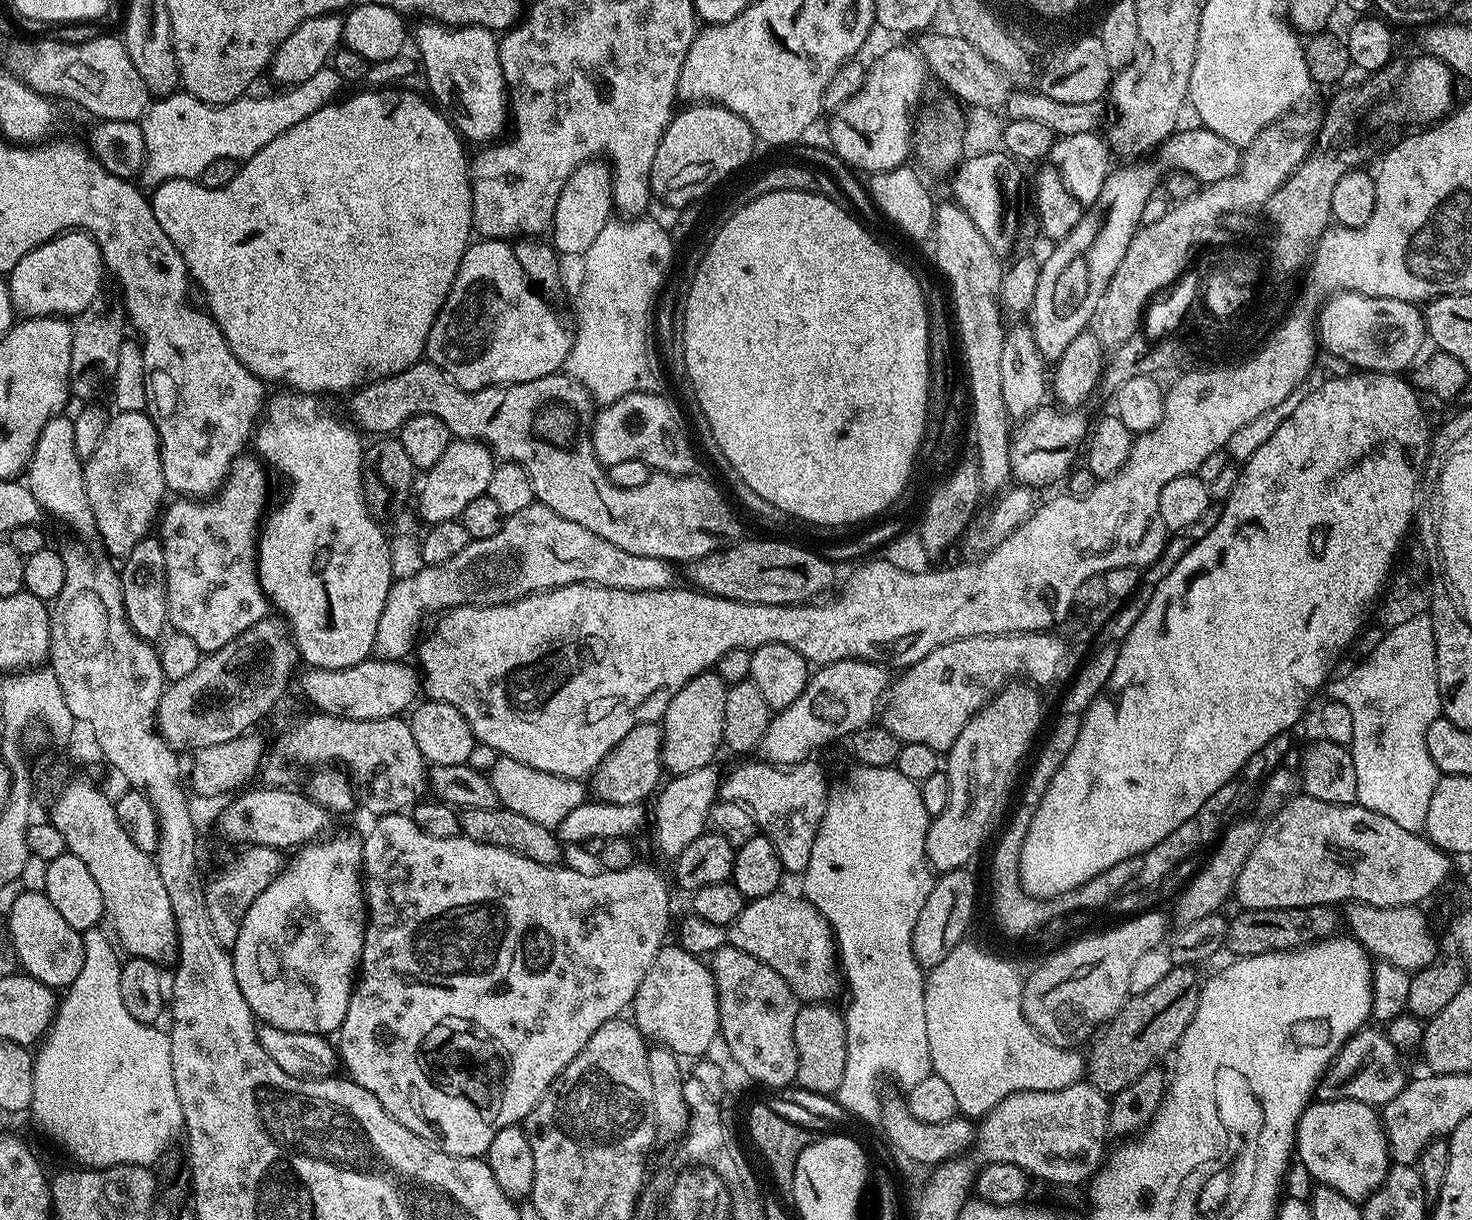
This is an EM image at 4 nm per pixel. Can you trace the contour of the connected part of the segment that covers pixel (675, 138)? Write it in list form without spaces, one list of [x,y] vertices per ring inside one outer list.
[[[701,103],[697,106],[690,106],[686,112],[679,112],[673,115],[668,124],[667,130],[662,134],[658,142],[658,150],[654,154],[654,166],[650,170],[648,186],[653,197],[656,196],[664,204],[669,204],[675,210],[683,210],[688,203],[694,202],[696,195],[704,192],[712,181],[720,179],[728,169],[735,168],[740,160],[749,159],[752,153],[754,137],[750,126],[736,114],[719,105]]]

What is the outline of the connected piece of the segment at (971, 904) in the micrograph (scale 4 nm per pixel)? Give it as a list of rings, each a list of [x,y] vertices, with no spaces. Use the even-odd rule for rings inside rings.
[[[964,868],[943,873],[933,883],[932,893],[918,914],[918,922],[912,931],[912,958],[925,970],[931,970],[950,954],[950,950],[965,939],[964,931],[972,920],[976,908],[976,880]]]

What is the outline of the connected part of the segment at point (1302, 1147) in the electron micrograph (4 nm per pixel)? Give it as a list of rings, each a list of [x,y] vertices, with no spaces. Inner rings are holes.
[[[1354,1098],[1348,1100],[1317,1099],[1308,1105],[1307,1110],[1296,1127],[1296,1151],[1298,1162],[1309,1171],[1311,1179],[1317,1185],[1338,1190],[1346,1198],[1357,1202],[1369,1200],[1384,1184],[1390,1167],[1390,1153],[1388,1150],[1388,1135],[1384,1133],[1382,1116],[1373,1105],[1358,1102]]]

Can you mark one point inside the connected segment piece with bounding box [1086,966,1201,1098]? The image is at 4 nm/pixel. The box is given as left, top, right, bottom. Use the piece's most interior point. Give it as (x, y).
(1147, 1027)

